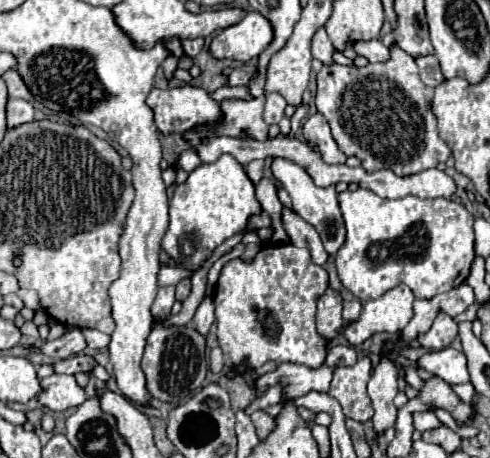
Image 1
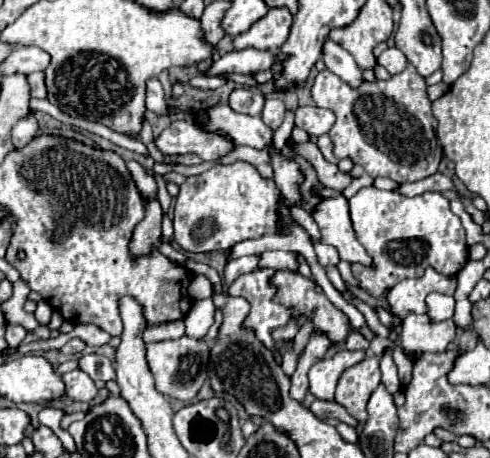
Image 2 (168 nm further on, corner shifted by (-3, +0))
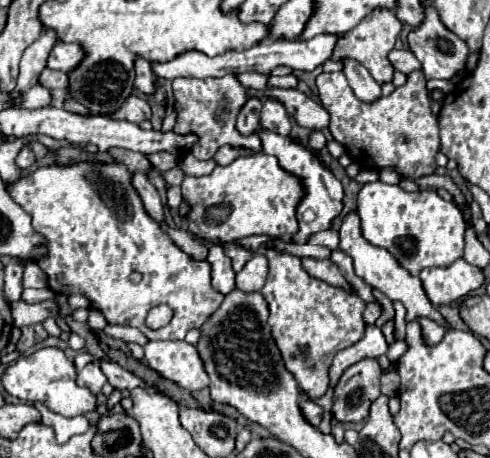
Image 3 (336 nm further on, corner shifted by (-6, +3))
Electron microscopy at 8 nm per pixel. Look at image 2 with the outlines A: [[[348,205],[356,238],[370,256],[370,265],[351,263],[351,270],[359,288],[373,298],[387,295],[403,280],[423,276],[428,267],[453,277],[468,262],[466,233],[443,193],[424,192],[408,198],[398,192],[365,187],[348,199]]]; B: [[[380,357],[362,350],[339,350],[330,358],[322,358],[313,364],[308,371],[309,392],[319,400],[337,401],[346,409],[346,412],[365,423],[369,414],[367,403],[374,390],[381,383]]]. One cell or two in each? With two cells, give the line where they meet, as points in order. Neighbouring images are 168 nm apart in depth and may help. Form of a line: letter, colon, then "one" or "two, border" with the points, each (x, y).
A: one
B: two, border (367, 352), (359, 361), (351, 365), (339, 376), (333, 394), (334, 400)

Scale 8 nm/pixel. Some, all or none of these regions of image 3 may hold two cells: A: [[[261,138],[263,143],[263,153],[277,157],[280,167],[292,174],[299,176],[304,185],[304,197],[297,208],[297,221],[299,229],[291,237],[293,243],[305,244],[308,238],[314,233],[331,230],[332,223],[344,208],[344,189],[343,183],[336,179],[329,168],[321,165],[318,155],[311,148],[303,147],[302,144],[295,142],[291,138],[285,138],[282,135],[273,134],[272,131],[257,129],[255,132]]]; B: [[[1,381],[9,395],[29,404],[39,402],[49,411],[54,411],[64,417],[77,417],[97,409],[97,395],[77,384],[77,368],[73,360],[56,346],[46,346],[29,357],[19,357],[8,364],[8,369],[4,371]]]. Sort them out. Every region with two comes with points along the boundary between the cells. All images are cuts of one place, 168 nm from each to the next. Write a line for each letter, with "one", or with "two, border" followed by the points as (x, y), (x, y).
A: one
B: one

